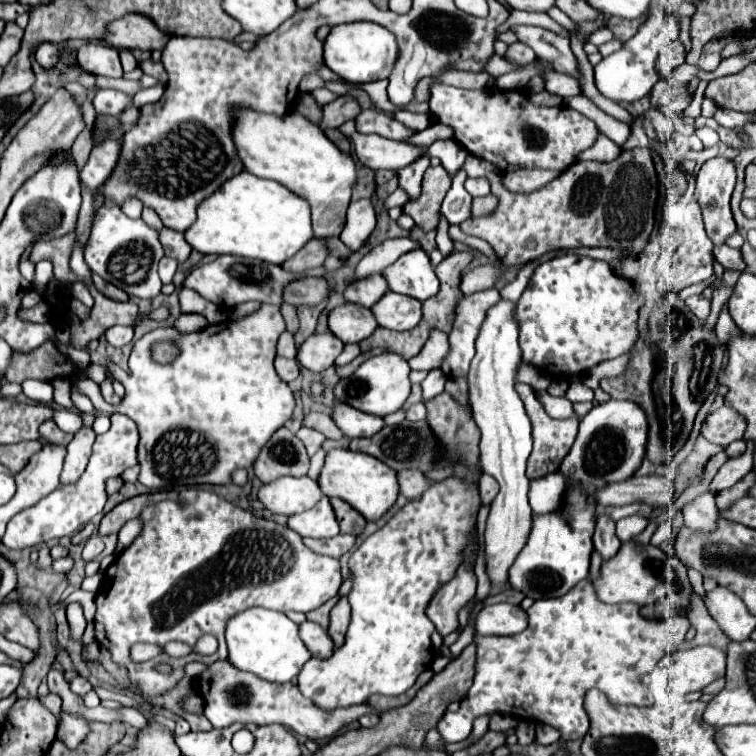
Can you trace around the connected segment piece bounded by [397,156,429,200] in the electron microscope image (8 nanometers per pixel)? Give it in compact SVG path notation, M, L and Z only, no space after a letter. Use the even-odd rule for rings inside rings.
M429 156L415 160L411 166L405 166L399 174L399 188L407 192L409 200L417 200L421 194L421 178L429 166Z

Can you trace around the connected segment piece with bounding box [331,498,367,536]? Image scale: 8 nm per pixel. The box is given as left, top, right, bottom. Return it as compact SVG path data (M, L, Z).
M331 498L331 506L335 510L335 518L339 522L341 532L351 532L357 536L363 532L367 520L355 508L351 508L347 502L343 502L339 498Z

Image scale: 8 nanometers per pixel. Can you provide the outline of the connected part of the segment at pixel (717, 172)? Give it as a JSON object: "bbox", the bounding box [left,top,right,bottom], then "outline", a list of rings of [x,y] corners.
{"bbox":[695,156,735,244],"outline":[[[721,156],[711,158],[697,172],[695,200],[701,206],[705,232],[711,238],[713,244],[723,244],[725,238],[735,232],[735,220],[733,220],[733,214],[731,214],[731,206],[729,206],[729,198],[731,198],[733,188],[735,188],[735,164],[729,158],[721,158]]]}

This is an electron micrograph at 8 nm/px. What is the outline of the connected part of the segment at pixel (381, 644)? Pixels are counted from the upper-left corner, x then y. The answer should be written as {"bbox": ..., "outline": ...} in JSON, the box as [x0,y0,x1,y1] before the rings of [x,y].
{"bbox":[299,476,481,710],"outline":[[[449,476],[443,482],[433,484],[419,500],[407,502],[397,514],[393,514],[383,528],[373,532],[361,546],[355,548],[349,560],[349,568],[355,574],[353,590],[349,592],[351,604],[351,624],[347,630],[345,644],[337,648],[327,660],[311,658],[299,672],[299,690],[311,698],[317,706],[335,710],[343,706],[363,704],[373,694],[399,696],[409,690],[417,676],[431,664],[431,632],[433,622],[427,618],[425,610],[433,594],[447,584],[459,564],[463,562],[463,550],[467,550],[467,540],[477,524],[477,512],[481,508],[479,486],[457,476]]]}

